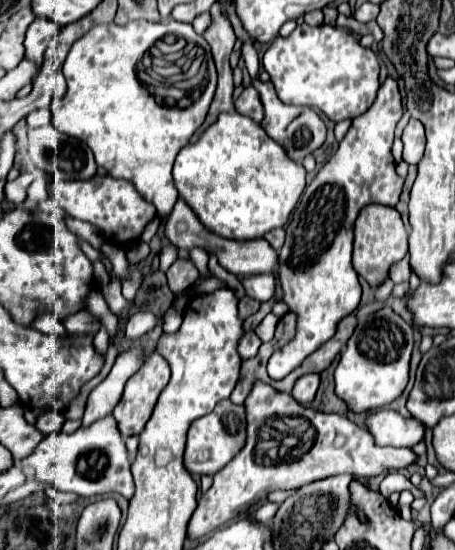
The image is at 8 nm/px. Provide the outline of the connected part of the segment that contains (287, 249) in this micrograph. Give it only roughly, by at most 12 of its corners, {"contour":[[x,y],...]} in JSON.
{"contour":[[389,77],[305,187],[279,251],[283,379],[359,305],[353,223],[395,207]]}

